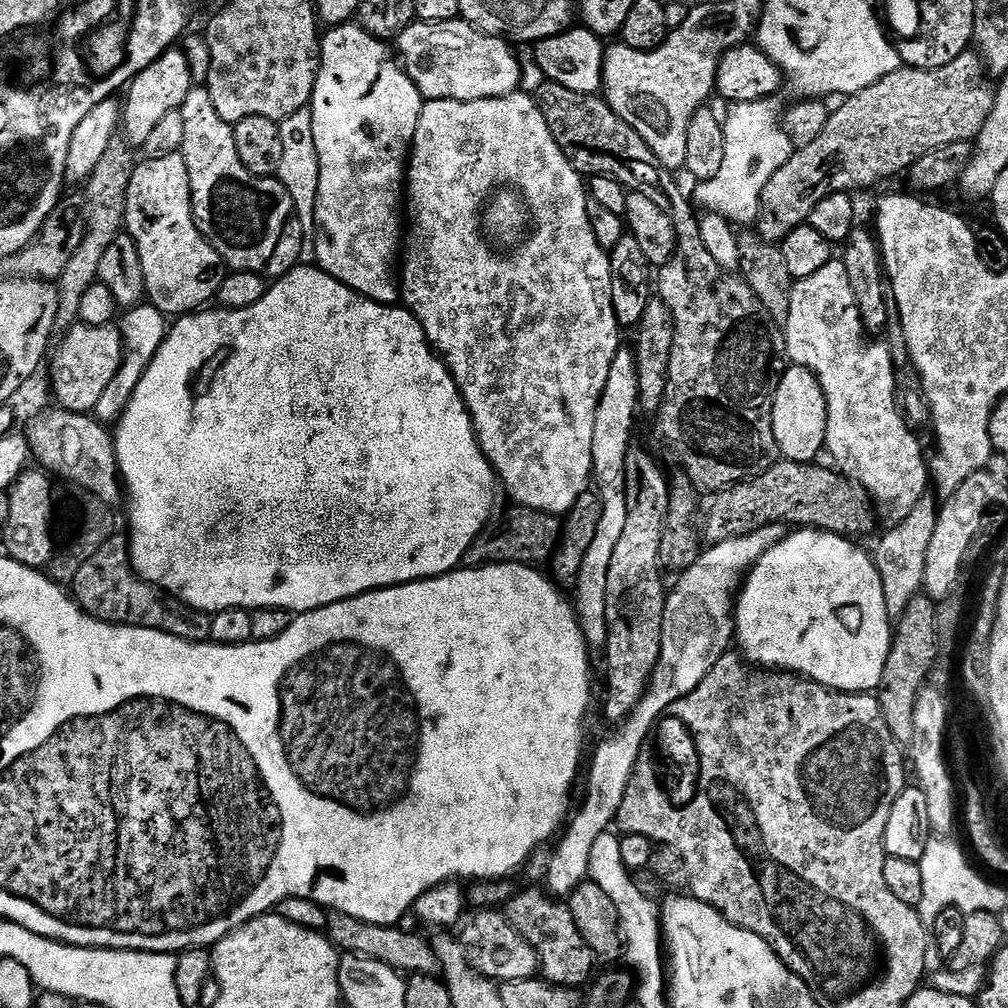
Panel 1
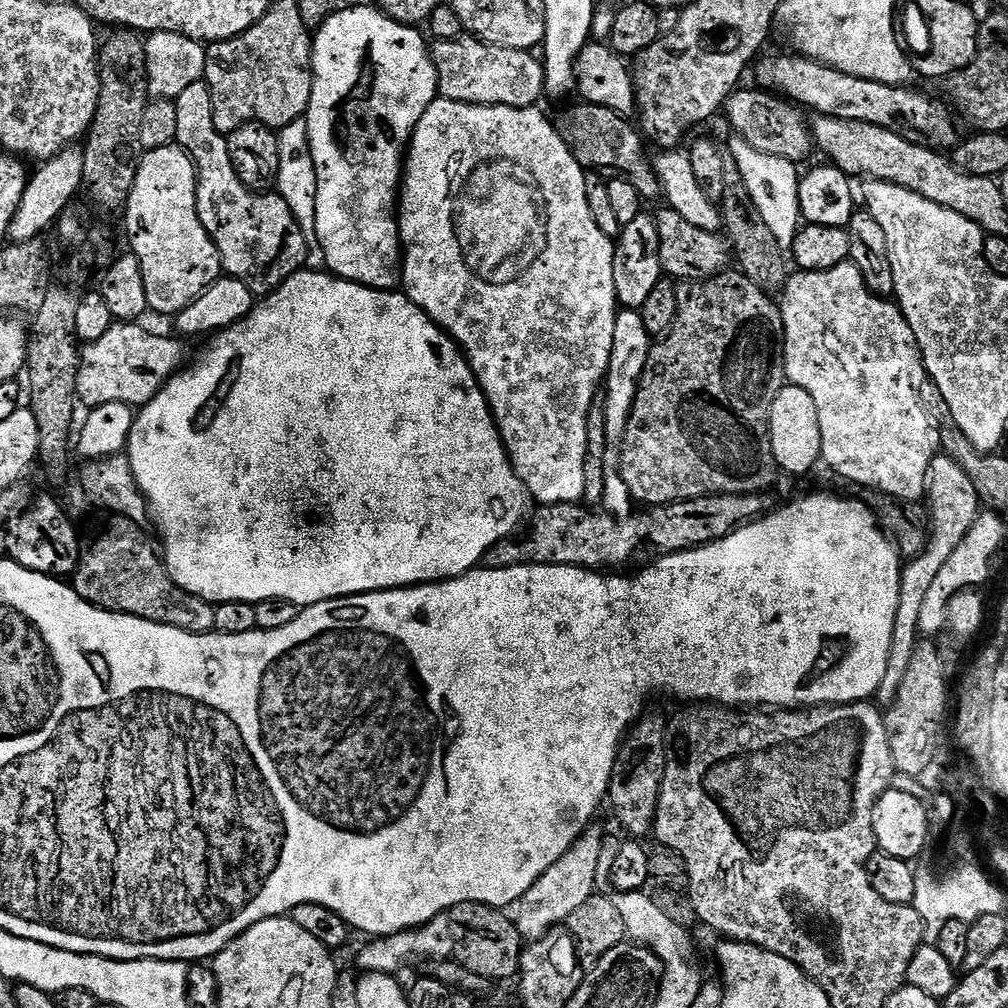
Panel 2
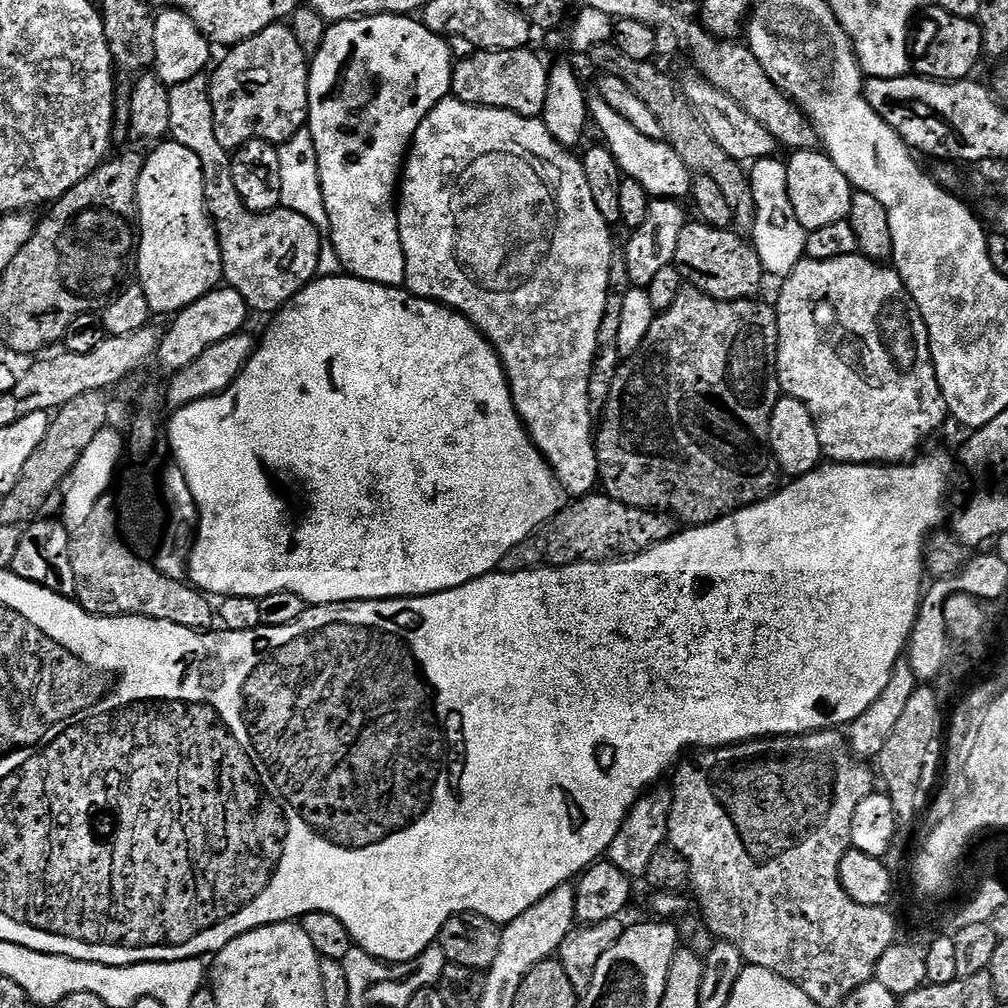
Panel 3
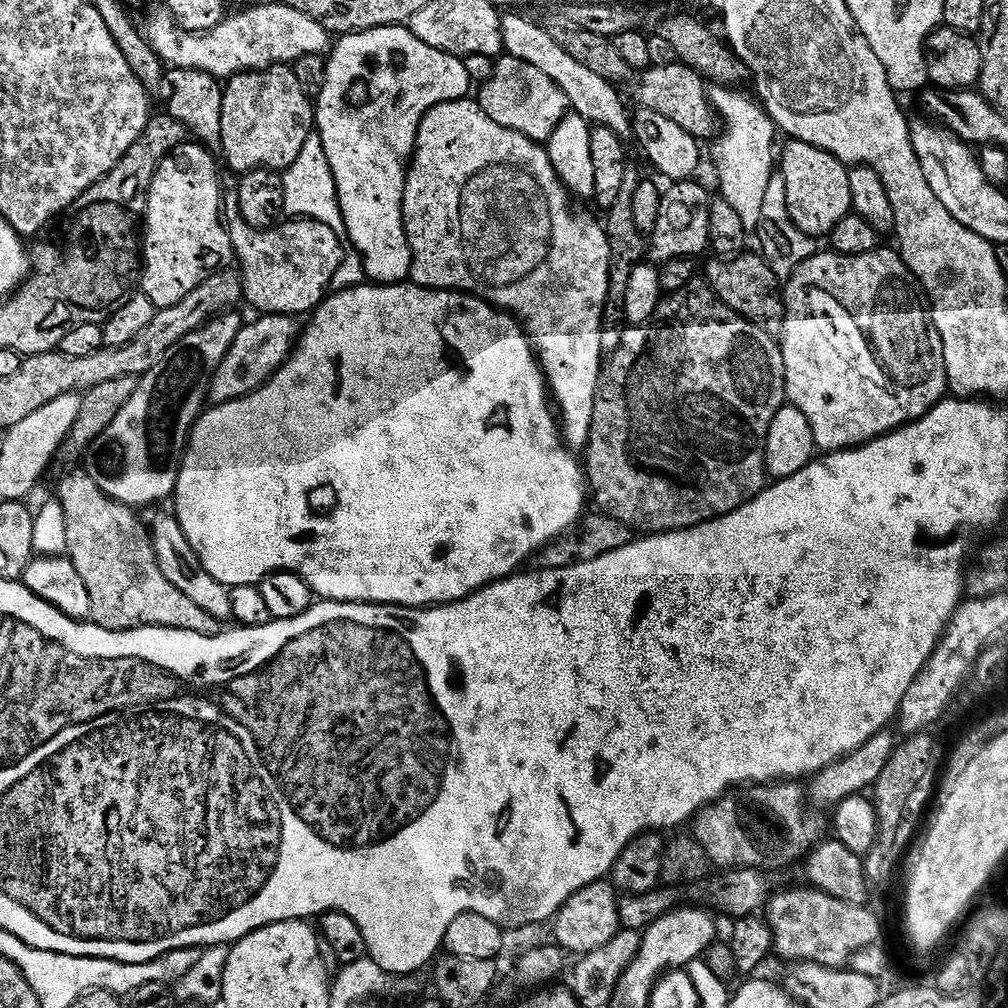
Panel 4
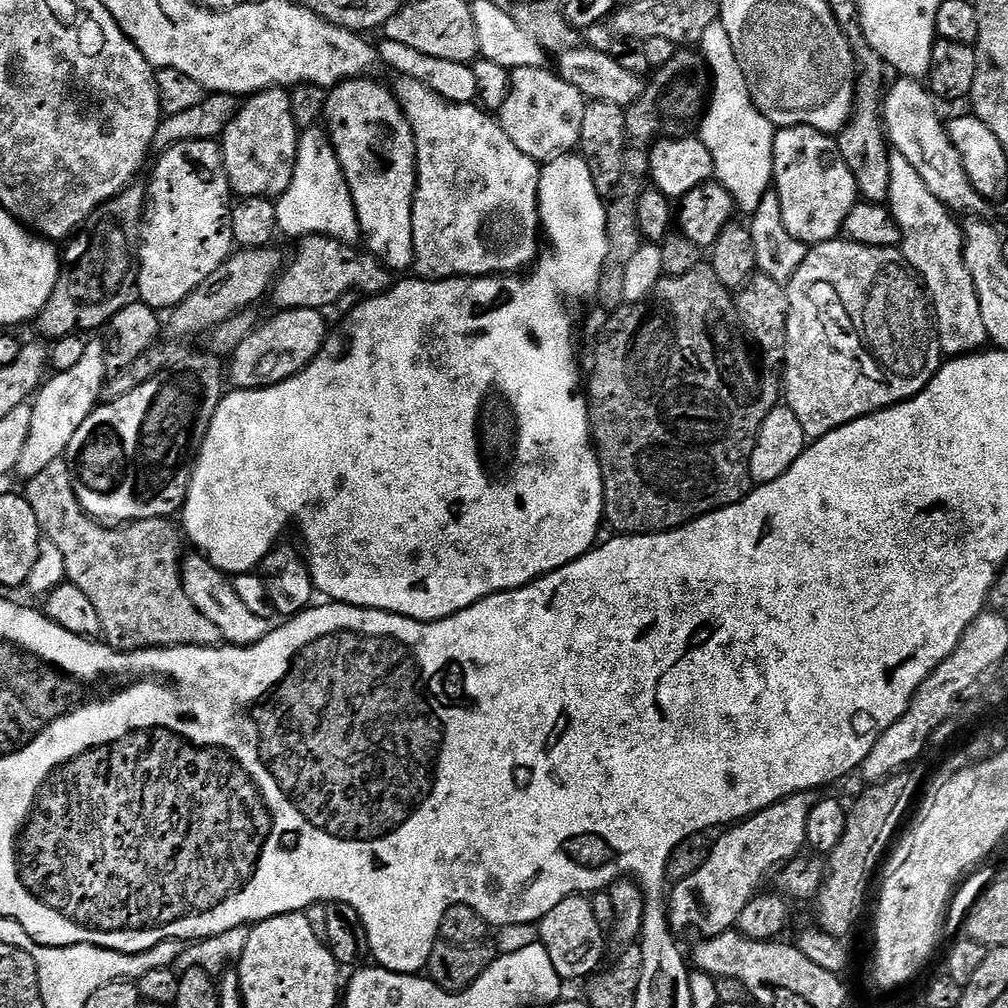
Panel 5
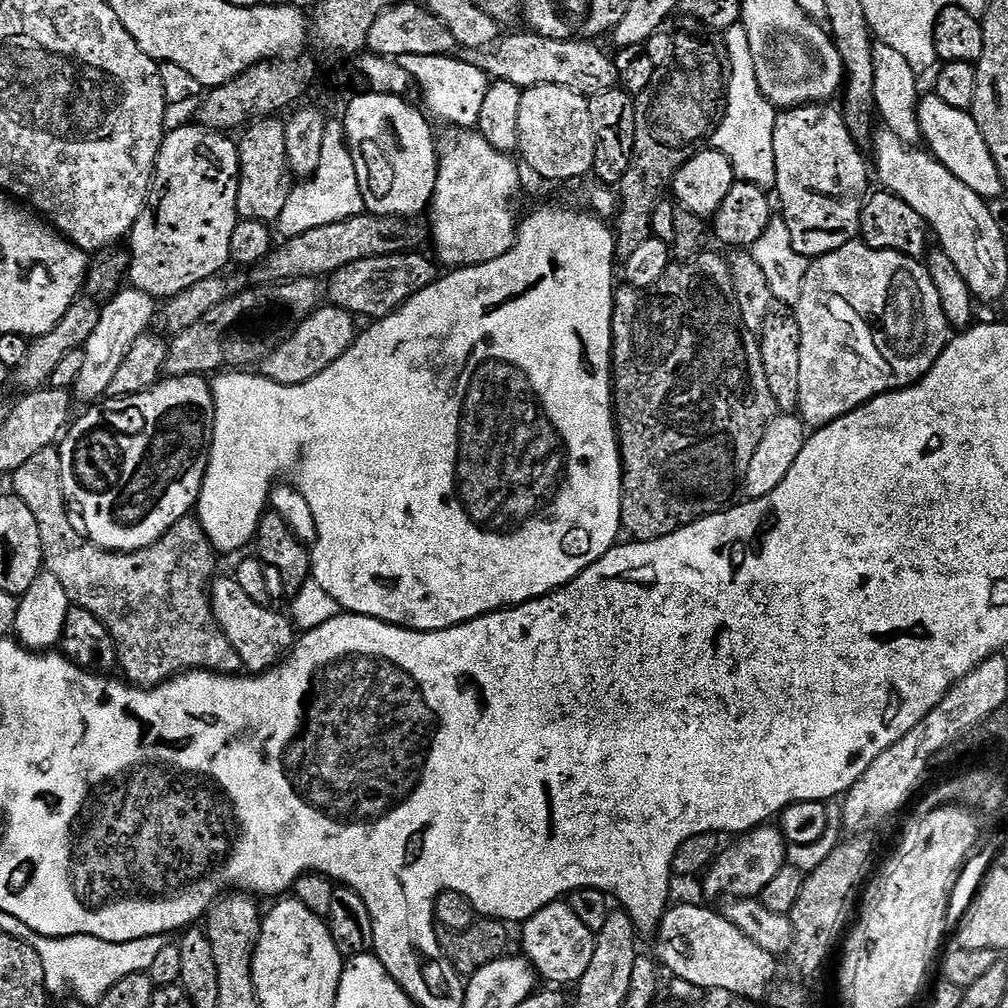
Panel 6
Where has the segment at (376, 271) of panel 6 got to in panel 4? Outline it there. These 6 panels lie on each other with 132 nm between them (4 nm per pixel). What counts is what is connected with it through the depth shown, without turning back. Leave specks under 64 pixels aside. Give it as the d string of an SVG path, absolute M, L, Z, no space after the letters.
M228 190L222 196L222 219L230 234L232 254L244 282L243 299L265 316L291 316L311 313L333 287L332 279L340 268L342 241L317 220L288 218L266 230L246 226L238 210L238 194Z

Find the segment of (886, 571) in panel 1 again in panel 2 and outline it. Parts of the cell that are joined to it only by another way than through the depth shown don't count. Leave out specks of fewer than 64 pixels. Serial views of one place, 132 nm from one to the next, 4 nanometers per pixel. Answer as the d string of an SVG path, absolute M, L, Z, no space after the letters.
M938 454L930 462L930 470L926 474L926 504L932 507L928 544L917 556L911 557L903 565L898 590L898 614L894 614L894 634L890 638L890 658L886 658L886 674L882 674L880 689L874 697L875 703L887 706L894 702L898 694L898 686L902 686L902 678L906 678L906 669L910 666L910 658L914 658L914 650L921 643L919 630L921 607L926 593L931 589L935 578L942 571L942 566L962 546L966 534L970 534L970 526L974 526L982 511L982 501L974 482L949 456Z

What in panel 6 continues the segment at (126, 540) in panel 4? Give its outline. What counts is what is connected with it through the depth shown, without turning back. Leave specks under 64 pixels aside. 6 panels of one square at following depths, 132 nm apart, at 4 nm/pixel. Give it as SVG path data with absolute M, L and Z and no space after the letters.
M59 447L38 450L34 458L27 460L26 466L18 466L18 470L11 473L11 491L18 498L22 498L22 502L30 506L34 518L38 518L38 530L42 530L45 569L62 582L75 607L90 610L90 614L94 614L94 618L101 620L108 628L109 634L118 645L116 658L119 667L124 667L123 675L133 685L155 688L157 684L163 684L165 680L182 672L203 670L221 674L239 673L242 665L238 650L230 646L230 638L226 638L212 613L210 585L218 572L218 553L208 540L199 519L185 518L178 521L149 548L137 552L108 552L92 543L77 525L77 529L72 525L72 520L68 517L70 508L64 498L64 484L60 480L61 470Z

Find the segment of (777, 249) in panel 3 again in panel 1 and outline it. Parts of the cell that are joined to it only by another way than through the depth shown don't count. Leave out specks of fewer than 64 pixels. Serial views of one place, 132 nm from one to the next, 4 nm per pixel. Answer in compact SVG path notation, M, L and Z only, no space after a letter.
M779 99L759 100L749 104L734 104L723 117L726 134L726 162L722 170L709 180L701 180L695 185L694 200L701 209L716 212L736 226L752 226L760 215L760 199L766 190L766 182L792 157L794 145L784 131L782 107Z

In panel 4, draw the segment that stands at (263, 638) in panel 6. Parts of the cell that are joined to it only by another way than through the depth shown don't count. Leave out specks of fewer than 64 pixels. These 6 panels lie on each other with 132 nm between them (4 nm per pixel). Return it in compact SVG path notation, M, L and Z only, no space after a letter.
M149 507L147 509L148 516L146 515L148 531L152 534L152 545L158 558L158 570L162 570L162 575L177 590L182 590L182 594L186 594L186 598L190 598L190 602L194 602L200 609L206 610L206 614L210 614L221 622L231 621L230 589L222 582L218 582L218 578L210 578L210 574L206 574L206 566L202 566L194 546L190 546L175 515L171 511L163 512L160 508L163 507Z

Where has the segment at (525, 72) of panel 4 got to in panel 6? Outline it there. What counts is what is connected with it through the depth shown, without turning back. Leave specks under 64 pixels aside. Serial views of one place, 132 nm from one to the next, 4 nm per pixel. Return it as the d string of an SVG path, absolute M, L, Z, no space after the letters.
M553 84L523 89L518 113L518 138L520 139L518 152L519 155L524 155L523 163L525 165L528 163L544 180L576 180L579 176L589 175L592 172L596 149L594 126L588 97L581 96L579 92Z

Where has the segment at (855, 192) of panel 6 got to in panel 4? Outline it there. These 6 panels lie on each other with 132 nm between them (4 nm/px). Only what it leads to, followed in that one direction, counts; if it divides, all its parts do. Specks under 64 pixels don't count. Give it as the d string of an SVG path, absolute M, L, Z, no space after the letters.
M789 139L778 156L778 175L786 182L786 206L798 230L813 238L827 237L829 232L852 212L848 168L836 156L818 146Z

